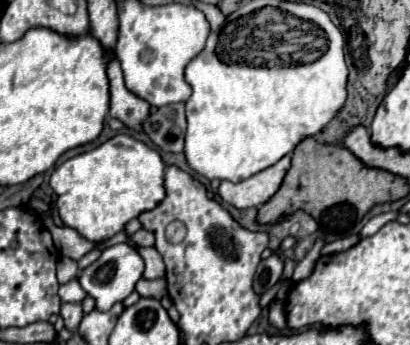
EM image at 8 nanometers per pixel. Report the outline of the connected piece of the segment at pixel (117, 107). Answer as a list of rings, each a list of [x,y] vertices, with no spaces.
[[[112,61],[108,65],[108,79],[110,79],[110,117],[120,119],[130,129],[140,131],[140,123],[148,117],[150,105],[144,99],[136,97],[134,93],[128,93],[118,61]]]

